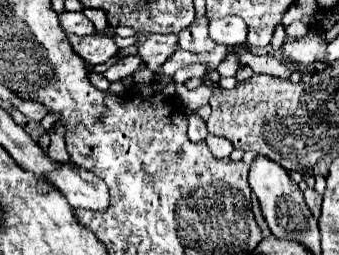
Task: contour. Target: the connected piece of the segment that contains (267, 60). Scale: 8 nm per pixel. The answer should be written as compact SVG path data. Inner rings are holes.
M249 51L240 52L240 63L248 65L254 73L264 73L272 77L290 77L290 67L276 57L266 57L266 55L252 55Z

